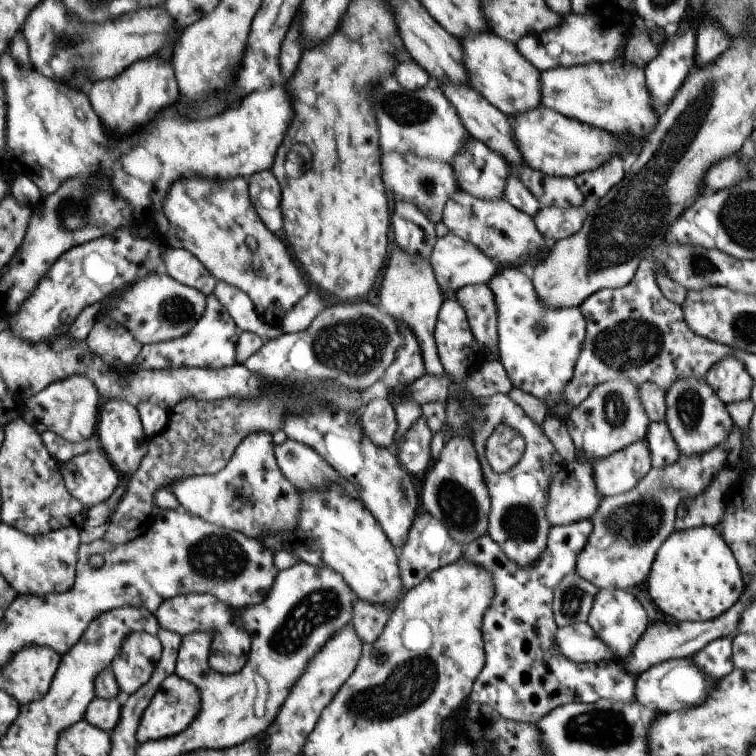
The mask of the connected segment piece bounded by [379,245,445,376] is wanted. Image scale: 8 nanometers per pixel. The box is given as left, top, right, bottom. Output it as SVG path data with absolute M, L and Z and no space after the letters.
M393 245L385 265L383 280L379 286L379 304L393 320L405 324L413 332L415 342L419 344L421 350L425 373L429 376L439 376L443 372L443 367L436 353L434 324L445 296L435 282L429 260L425 260L423 256L419 258L417 254L413 256L409 252L405 254Z

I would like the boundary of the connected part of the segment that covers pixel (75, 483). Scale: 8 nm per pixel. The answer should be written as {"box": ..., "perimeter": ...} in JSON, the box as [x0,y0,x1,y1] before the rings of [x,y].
{"box":[59,446,123,508],"perimeter":[[[97,446],[59,465],[67,492],[85,508],[112,500],[112,492],[123,479]]]}

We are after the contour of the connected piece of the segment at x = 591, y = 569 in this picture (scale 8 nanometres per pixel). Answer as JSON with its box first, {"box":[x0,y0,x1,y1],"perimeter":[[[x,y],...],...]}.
{"box":[575,425,743,589],"perimeter":[[[733,425],[727,440],[709,452],[699,456],[680,454],[667,468],[657,470],[650,467],[649,472],[631,490],[602,497],[595,514],[589,518],[592,530],[575,558],[575,574],[598,589],[642,589],[657,549],[675,530],[678,503],[703,492],[721,468],[740,460],[743,452],[741,438],[741,430]]]}

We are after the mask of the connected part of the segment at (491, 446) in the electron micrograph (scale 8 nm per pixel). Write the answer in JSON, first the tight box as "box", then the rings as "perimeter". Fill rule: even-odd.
{"box":[484,423,524,473],"perimeter":[[[500,423],[484,443],[487,464],[496,473],[505,472],[515,466],[523,454],[524,440],[521,435],[509,426]]]}

